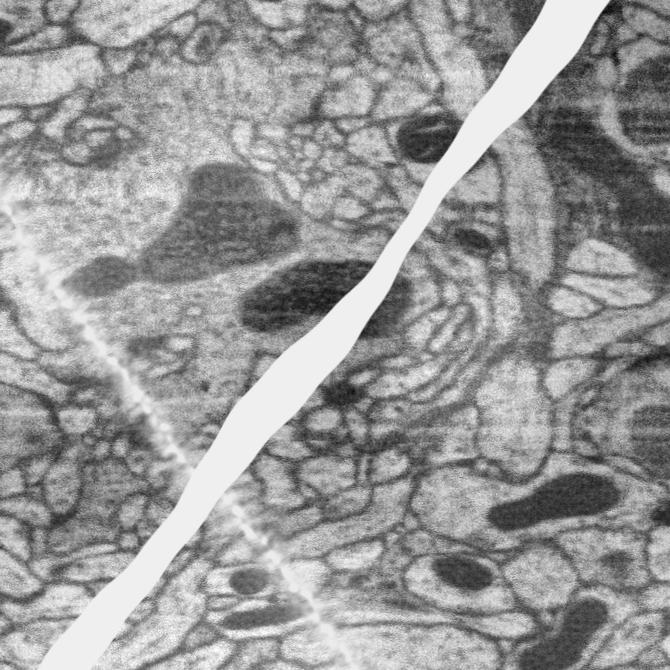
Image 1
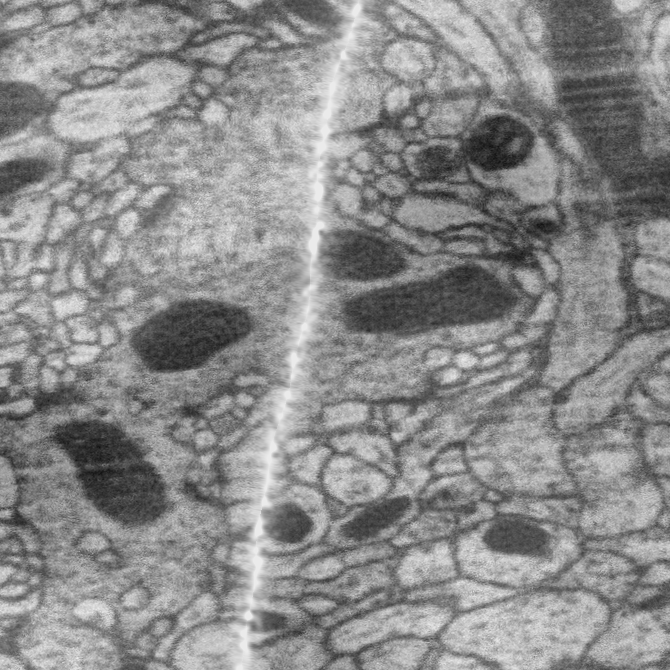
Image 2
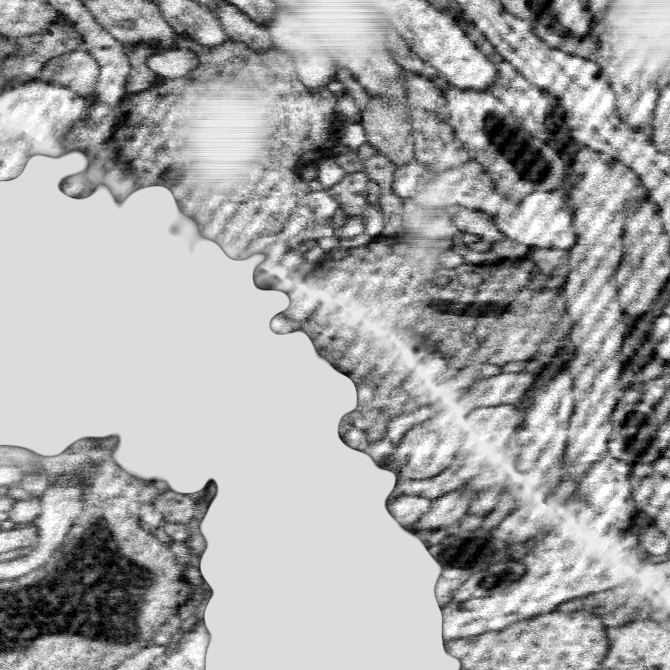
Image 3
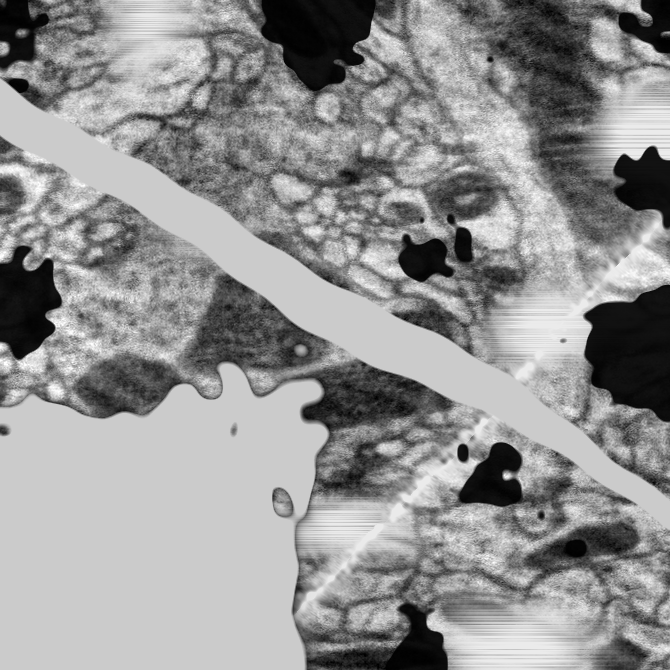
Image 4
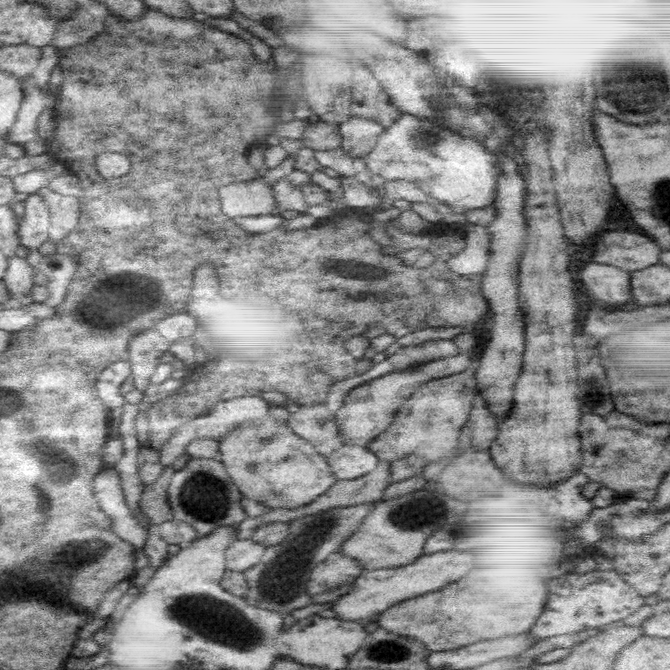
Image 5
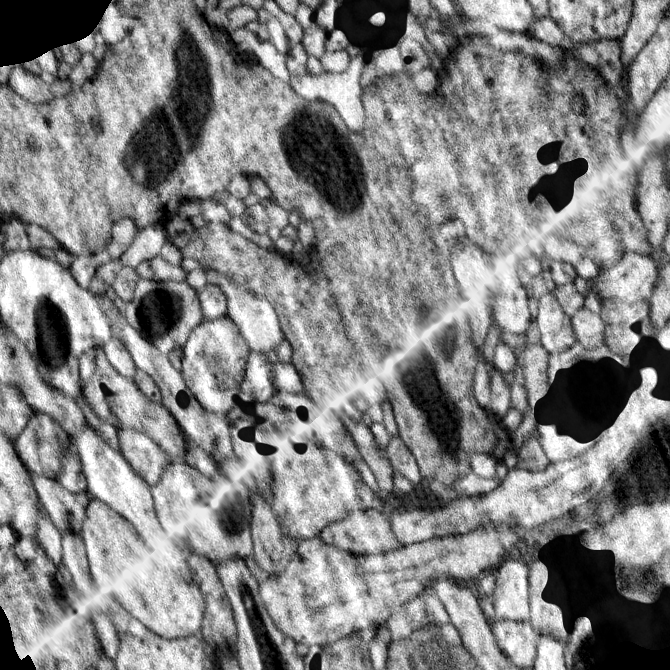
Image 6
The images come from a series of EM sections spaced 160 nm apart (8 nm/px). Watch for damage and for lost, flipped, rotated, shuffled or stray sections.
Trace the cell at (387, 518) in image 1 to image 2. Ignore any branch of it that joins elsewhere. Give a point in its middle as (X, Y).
(429, 526)

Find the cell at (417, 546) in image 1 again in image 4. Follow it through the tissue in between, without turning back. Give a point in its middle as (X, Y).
(449, 583)

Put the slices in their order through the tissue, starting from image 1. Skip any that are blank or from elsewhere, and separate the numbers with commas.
1, 4, 2, 6, 5, 3

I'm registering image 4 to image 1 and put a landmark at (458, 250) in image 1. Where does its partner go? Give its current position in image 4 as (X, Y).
(479, 283)

